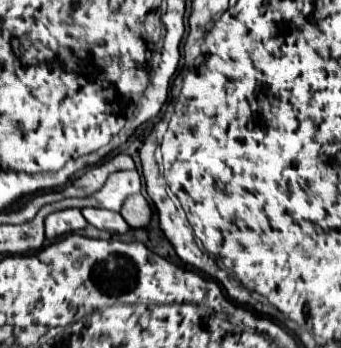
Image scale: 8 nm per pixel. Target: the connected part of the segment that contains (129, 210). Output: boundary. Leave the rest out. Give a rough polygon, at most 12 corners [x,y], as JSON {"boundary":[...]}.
{"boundary":[[139,193],[121,209],[129,227],[147,227],[153,209]]}

